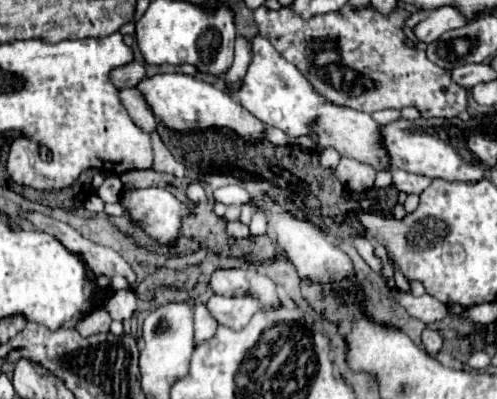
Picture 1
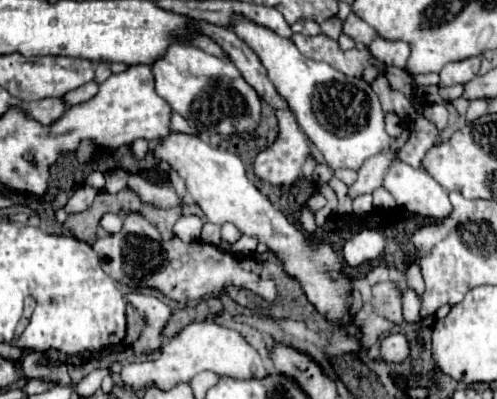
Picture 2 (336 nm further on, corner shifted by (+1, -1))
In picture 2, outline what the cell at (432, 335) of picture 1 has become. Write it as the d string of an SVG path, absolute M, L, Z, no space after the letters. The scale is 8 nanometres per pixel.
M392 333L382 339L380 343L380 355L384 361L390 363L402 363L410 355L410 341L402 333Z

